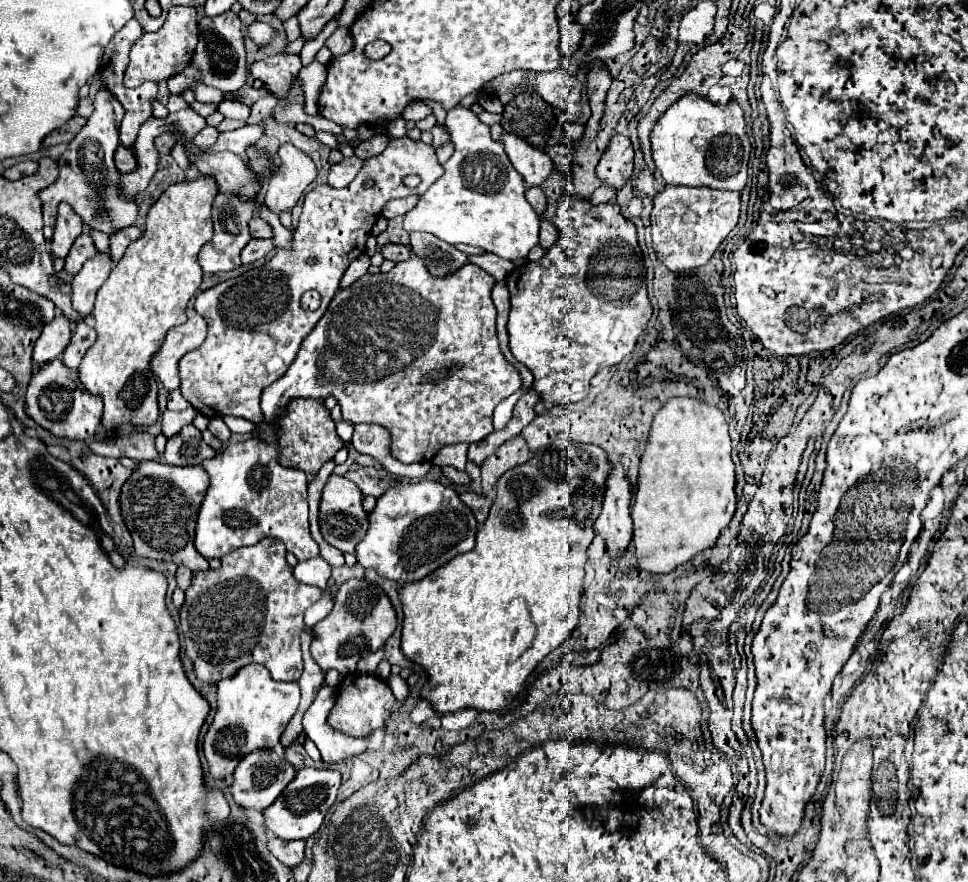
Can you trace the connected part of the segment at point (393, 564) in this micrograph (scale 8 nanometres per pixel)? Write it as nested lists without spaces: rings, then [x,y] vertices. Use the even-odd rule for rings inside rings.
[[[421,480],[417,484],[397,484],[377,500],[377,506],[369,514],[369,530],[365,538],[357,544],[355,556],[363,568],[373,568],[377,574],[389,580],[413,582],[435,572],[457,554],[469,552],[475,544],[475,534],[477,534],[477,522],[471,510],[463,506],[463,502],[459,500],[457,492],[451,486],[431,480]]]

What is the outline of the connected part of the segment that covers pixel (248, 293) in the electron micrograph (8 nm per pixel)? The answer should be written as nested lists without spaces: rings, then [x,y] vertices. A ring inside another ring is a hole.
[[[403,136],[389,140],[389,146],[379,156],[365,160],[349,186],[337,190],[329,184],[321,184],[309,190],[299,226],[293,230],[291,248],[277,246],[275,256],[263,266],[233,280],[225,280],[197,296],[195,310],[207,318],[209,332],[207,340],[197,350],[187,352],[179,360],[181,394],[187,402],[209,418],[239,416],[259,424],[263,420],[259,408],[263,388],[279,380],[297,358],[303,338],[307,338],[337,294],[343,272],[355,258],[365,254],[367,238],[371,236],[381,208],[393,198],[423,194],[441,174],[443,166],[433,148]],[[407,174],[421,176],[419,188],[411,190],[403,186],[401,180]],[[365,180],[373,180],[375,186],[369,190],[363,188]],[[309,258],[315,258],[317,264],[307,264]],[[307,290],[317,290],[323,298],[317,312],[303,310],[299,304]]]

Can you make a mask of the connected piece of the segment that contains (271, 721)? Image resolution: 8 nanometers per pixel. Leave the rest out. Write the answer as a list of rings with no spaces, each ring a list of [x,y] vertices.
[[[243,666],[235,676],[225,678],[217,684],[219,706],[203,740],[203,754],[209,762],[211,776],[231,776],[247,754],[263,748],[275,748],[279,738],[299,706],[299,684],[297,682],[275,682],[271,674],[259,666]]]

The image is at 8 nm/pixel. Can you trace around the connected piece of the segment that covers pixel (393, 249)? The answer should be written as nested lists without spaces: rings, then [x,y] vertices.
[[[387,244],[381,248],[381,254],[385,260],[391,262],[403,262],[411,258],[411,248],[409,246],[401,246],[401,244]]]

